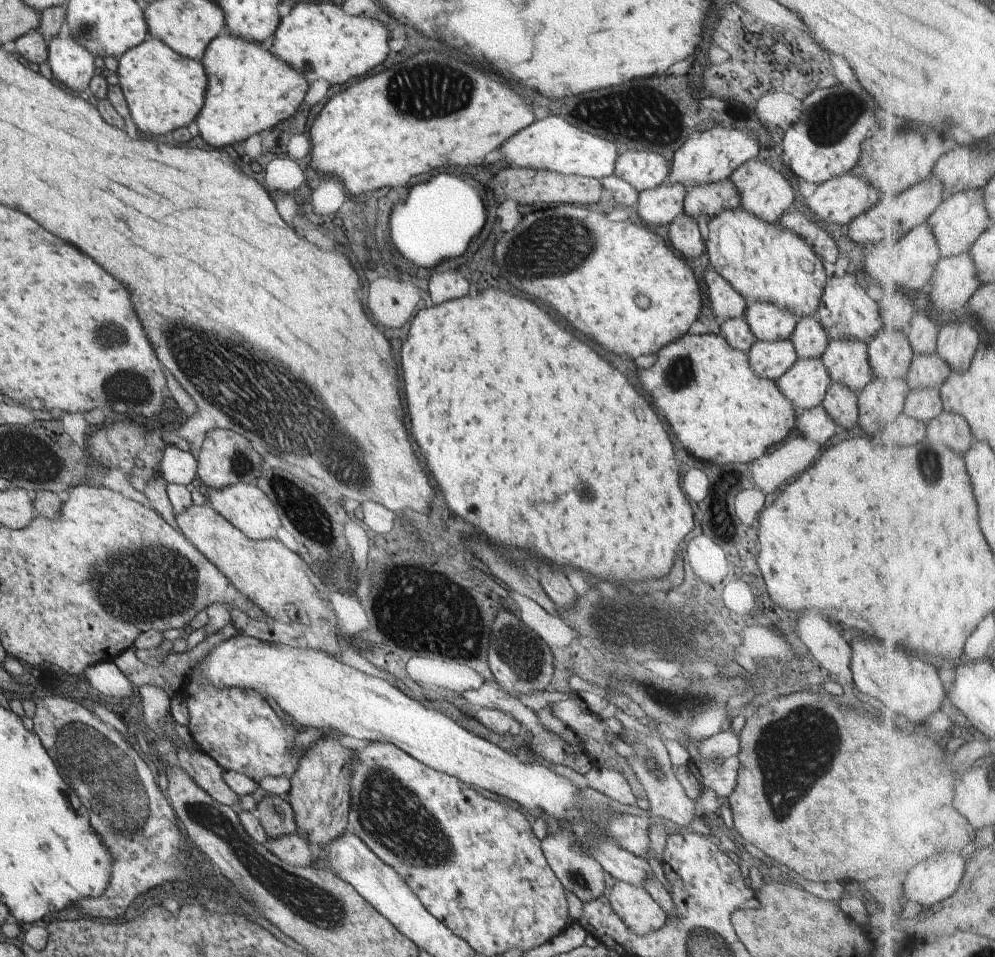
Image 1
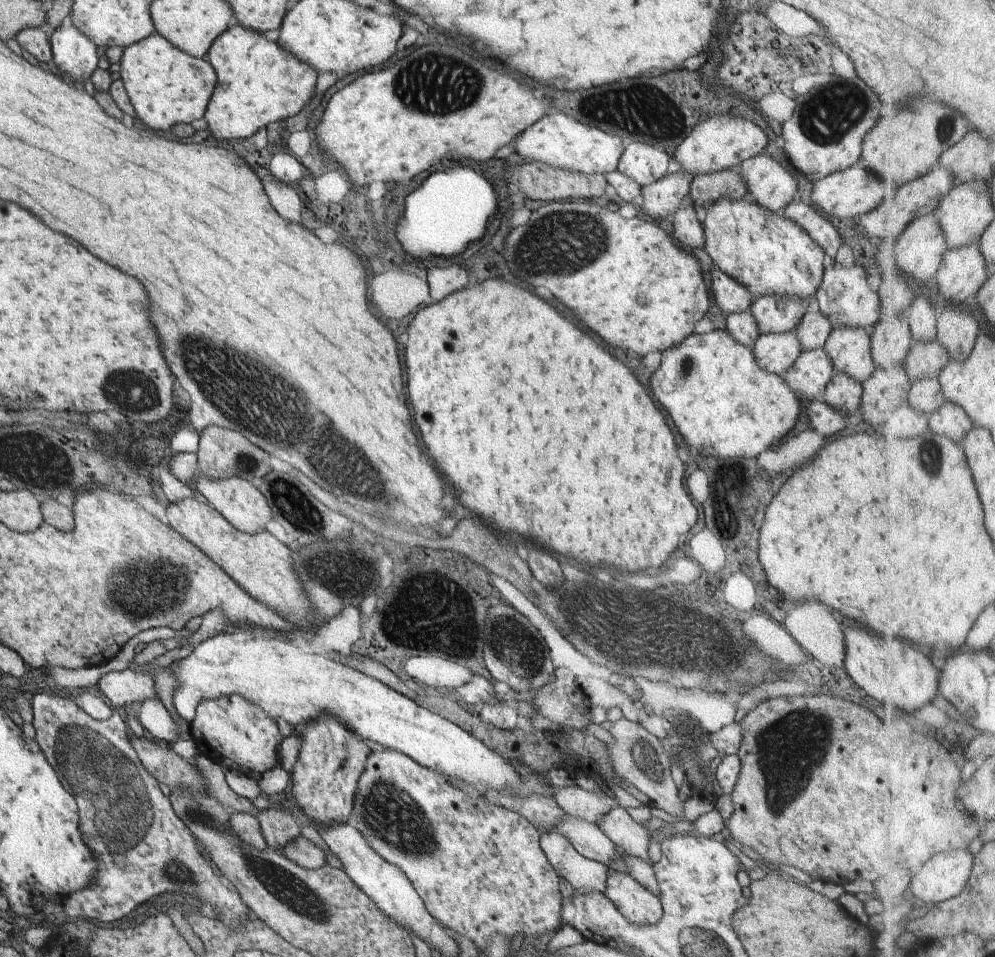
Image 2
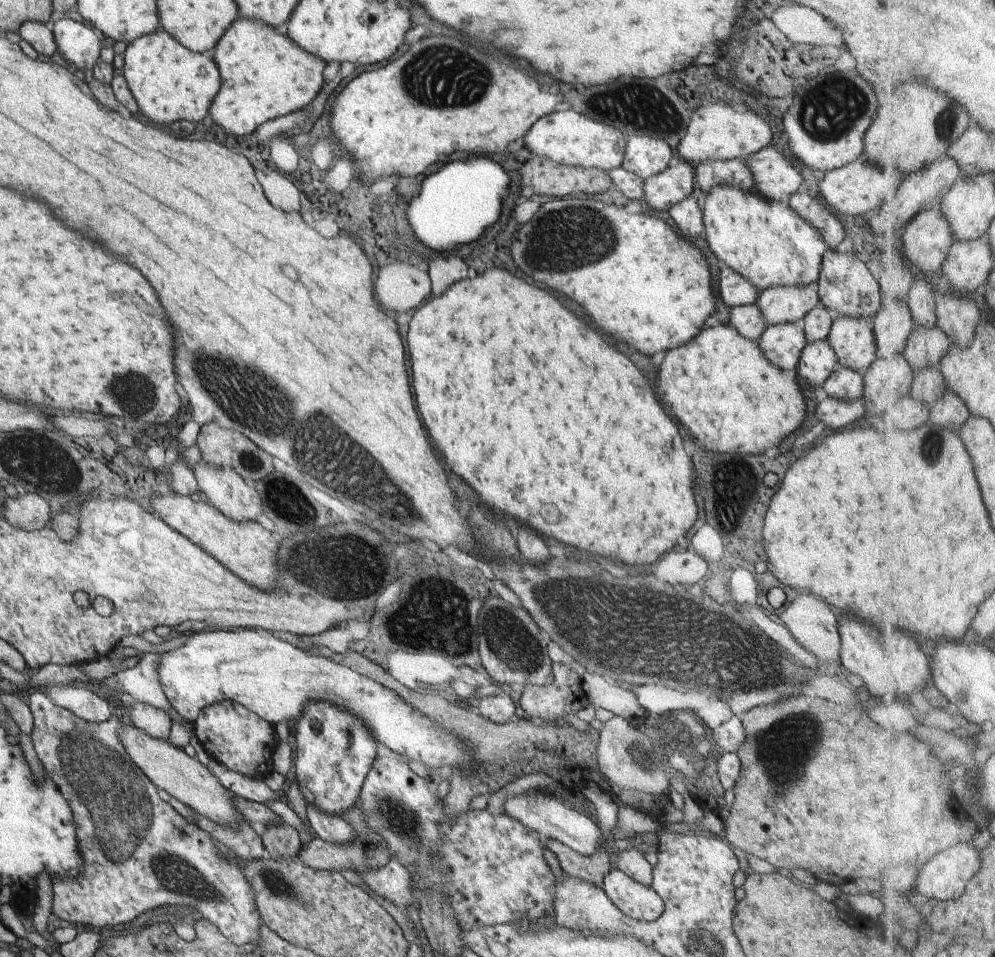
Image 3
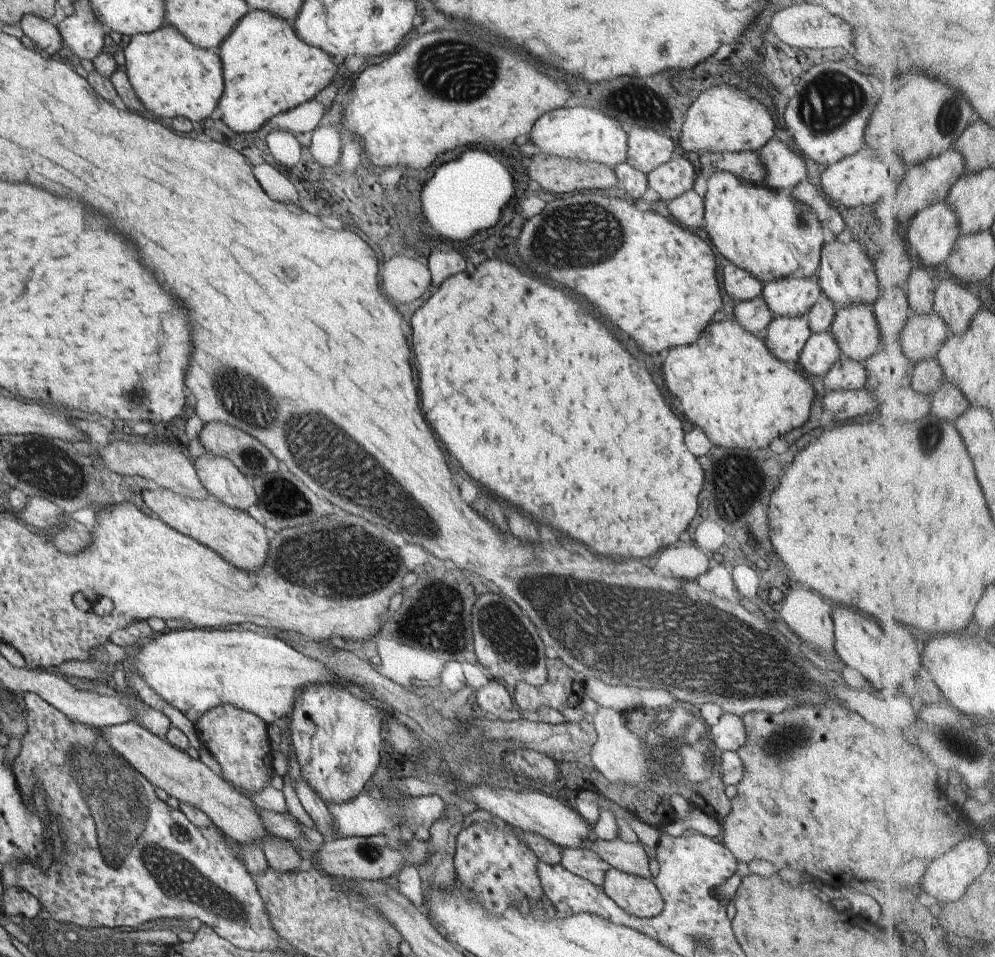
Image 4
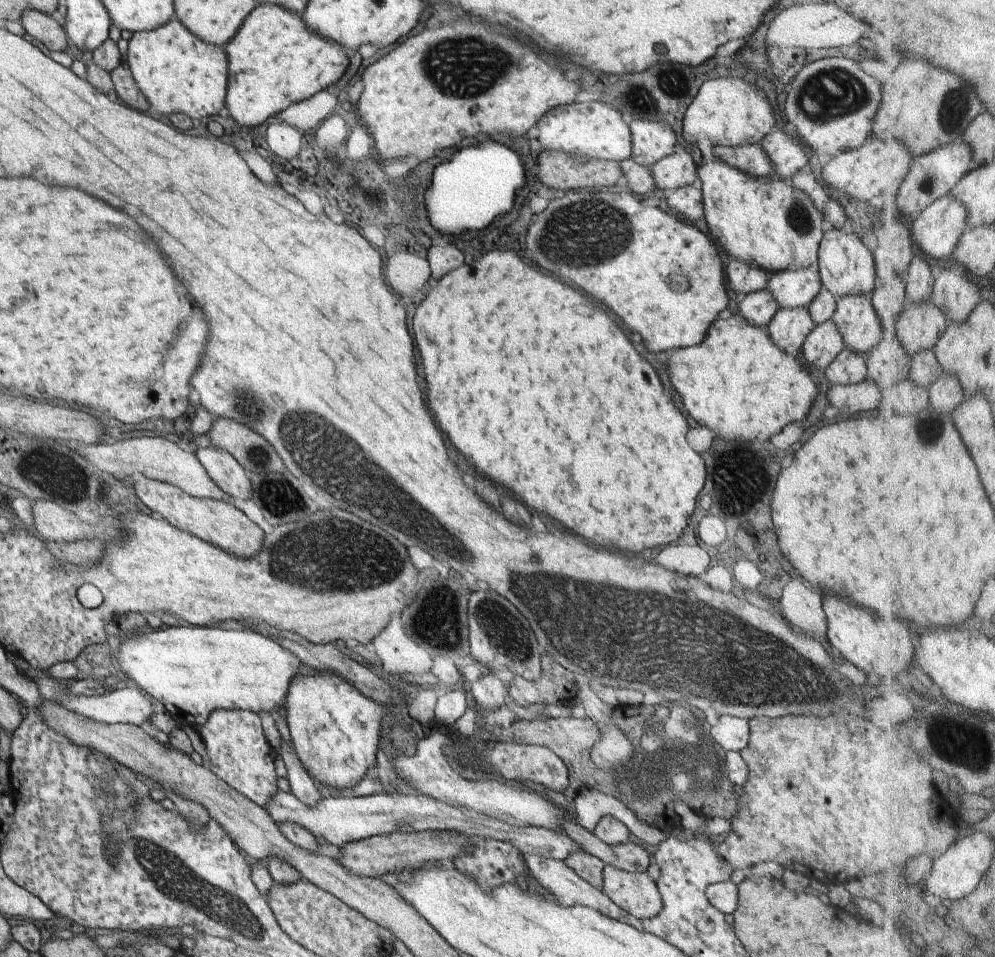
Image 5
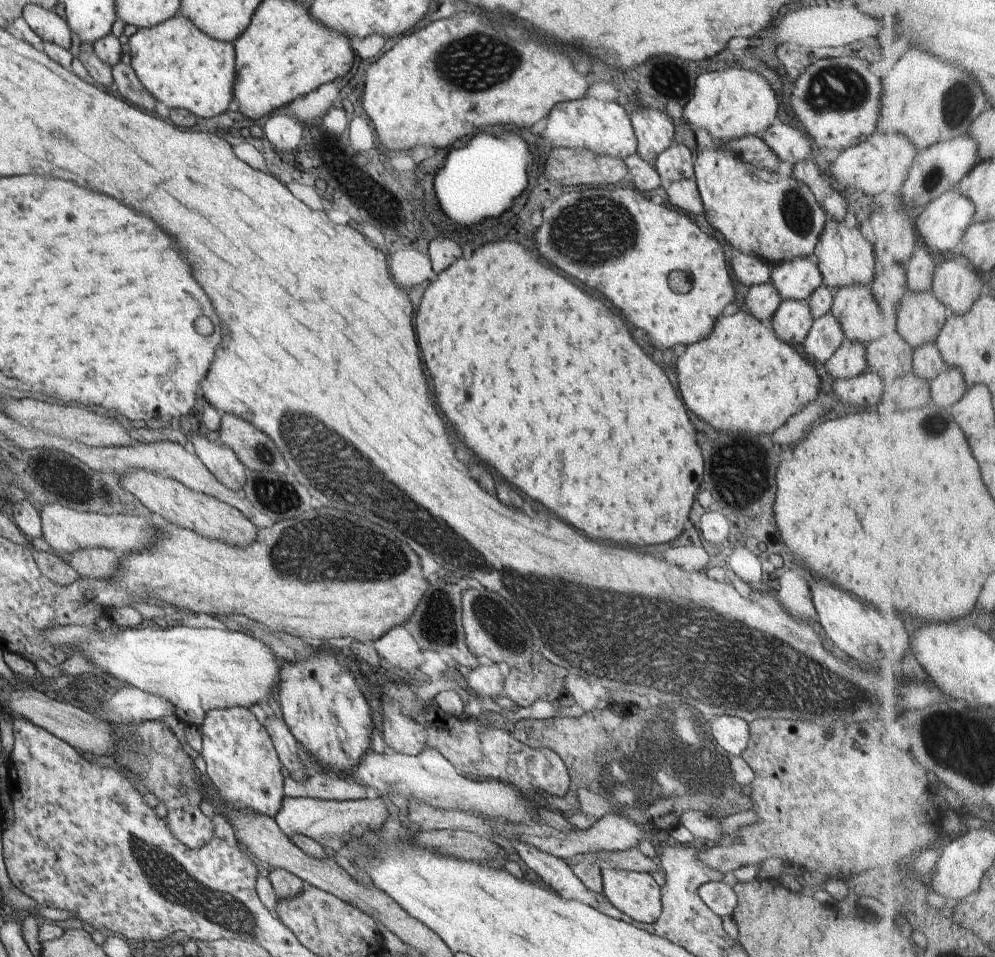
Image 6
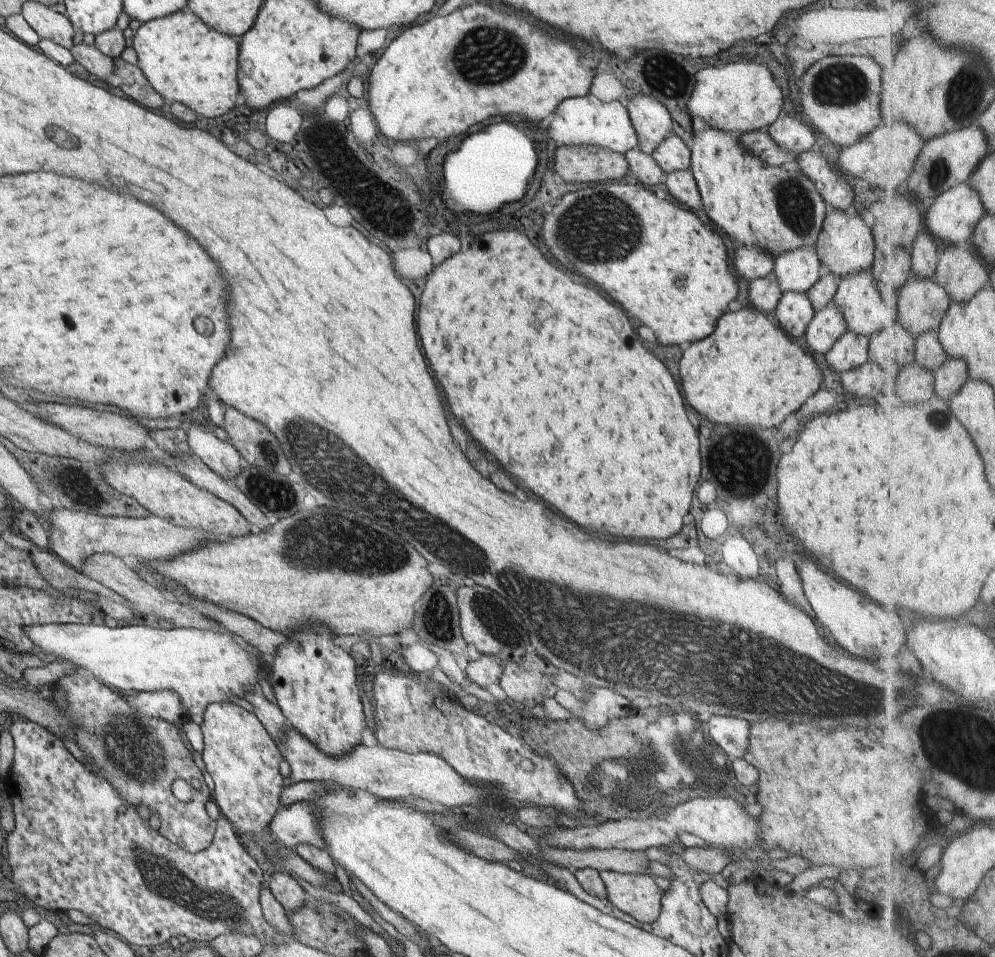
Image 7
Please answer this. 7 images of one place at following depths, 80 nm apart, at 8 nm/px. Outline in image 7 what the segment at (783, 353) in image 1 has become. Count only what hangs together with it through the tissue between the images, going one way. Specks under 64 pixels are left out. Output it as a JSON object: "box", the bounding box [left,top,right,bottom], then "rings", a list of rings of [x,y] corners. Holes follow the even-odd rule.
{"box":[774,292,815,338],"rings":[[[784,292],[774,312],[774,322],[792,338],[805,335],[815,316],[814,306],[807,293]]]}

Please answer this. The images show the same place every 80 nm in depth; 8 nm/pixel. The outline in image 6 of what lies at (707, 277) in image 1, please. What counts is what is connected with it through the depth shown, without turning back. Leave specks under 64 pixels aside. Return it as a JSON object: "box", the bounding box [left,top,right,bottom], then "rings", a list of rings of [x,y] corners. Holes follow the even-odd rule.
{"box":[730,251,773,287],"rings":[[[738,251],[733,260],[730,260],[730,266],[734,272],[734,278],[748,287],[754,284],[765,284],[771,280],[773,265],[760,256]]]}

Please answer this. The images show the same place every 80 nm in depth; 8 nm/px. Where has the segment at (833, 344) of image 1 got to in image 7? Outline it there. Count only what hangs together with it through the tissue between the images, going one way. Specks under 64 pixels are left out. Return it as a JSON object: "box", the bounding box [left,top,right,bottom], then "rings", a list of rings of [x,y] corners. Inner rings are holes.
{"box":[833,271,900,337],"rings":[[[868,271],[858,272],[858,274],[848,274],[838,278],[837,292],[833,298],[835,308],[844,316],[846,324],[848,324],[848,331],[862,334],[862,336],[870,337],[880,332],[888,326],[898,327],[900,322],[900,306],[898,297],[884,297],[876,284],[874,278]]]}

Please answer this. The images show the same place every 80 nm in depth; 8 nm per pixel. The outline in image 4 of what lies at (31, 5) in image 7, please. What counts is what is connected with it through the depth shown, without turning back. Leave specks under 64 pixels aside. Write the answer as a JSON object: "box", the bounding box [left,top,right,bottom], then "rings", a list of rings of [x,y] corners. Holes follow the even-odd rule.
{"box":[20,15,63,57],"rings":[[[26,15],[21,20],[20,28],[40,50],[48,52],[51,57],[56,56],[63,46],[58,29],[42,17]]]}

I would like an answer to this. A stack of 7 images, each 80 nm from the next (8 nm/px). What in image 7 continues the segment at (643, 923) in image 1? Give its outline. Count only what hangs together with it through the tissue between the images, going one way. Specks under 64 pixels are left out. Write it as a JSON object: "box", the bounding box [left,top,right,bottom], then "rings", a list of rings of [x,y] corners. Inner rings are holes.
{"box":[599,870,663,924],"rings":[[[602,870],[599,874],[608,892],[607,899],[616,908],[620,908],[622,912],[626,912],[628,916],[632,916],[638,922],[650,924],[650,922],[656,920],[656,916],[658,916],[661,908],[663,890],[658,888],[653,880],[653,876],[649,874],[622,874],[608,870]]]}

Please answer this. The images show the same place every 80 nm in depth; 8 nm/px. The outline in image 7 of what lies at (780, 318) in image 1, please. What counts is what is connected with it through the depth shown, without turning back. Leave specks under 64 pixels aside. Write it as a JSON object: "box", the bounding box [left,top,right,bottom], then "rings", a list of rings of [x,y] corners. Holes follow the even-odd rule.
{"box":[774,246,825,293],"rings":[[[814,246],[782,252],[774,259],[774,276],[784,292],[808,293],[825,271]]]}

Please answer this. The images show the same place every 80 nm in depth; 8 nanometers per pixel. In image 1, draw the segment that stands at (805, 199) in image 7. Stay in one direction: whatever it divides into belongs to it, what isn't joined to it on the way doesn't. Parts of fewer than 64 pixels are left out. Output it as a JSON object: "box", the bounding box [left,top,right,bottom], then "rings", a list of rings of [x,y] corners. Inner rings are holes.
{"box":[705,206,827,318],"rings":[[[742,206],[724,209],[708,220],[707,225],[705,248],[710,267],[725,278],[748,305],[772,303],[799,318],[815,315],[827,278],[821,258],[803,237],[780,222],[769,223],[746,212]]]}

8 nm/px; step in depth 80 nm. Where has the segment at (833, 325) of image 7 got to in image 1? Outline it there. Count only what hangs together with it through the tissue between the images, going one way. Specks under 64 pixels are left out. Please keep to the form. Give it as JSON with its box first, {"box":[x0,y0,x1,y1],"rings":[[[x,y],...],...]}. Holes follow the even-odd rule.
{"box":[777,358,832,411],"rings":[[[800,358],[777,381],[780,392],[792,402],[794,411],[810,411],[821,406],[832,378],[822,358]]]}

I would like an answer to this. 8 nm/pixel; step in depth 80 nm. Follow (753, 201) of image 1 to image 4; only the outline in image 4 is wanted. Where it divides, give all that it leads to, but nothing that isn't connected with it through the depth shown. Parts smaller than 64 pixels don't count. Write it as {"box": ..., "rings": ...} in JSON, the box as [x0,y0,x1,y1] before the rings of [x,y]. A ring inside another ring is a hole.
{"box":[758,139,807,193],"rings":[[[773,139],[758,150],[759,160],[765,170],[764,186],[778,192],[793,193],[797,185],[807,180],[804,157],[796,154],[796,149]]]}

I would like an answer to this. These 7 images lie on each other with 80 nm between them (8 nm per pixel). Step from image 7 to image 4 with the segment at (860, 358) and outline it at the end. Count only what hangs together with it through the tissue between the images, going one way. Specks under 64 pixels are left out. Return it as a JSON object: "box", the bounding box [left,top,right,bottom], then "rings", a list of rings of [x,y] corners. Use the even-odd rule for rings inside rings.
{"box":[822,357,867,391],"rings":[[[840,357],[822,380],[829,391],[857,391],[865,388],[867,374],[864,364]]]}

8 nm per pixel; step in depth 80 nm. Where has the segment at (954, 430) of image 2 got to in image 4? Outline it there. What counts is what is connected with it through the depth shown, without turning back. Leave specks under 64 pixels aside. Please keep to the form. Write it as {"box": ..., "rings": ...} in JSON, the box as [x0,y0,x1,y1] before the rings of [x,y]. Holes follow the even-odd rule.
{"box":[933,382,973,423],"rings":[[[946,382],[935,397],[933,414],[951,423],[957,423],[973,407],[968,395],[950,382]]]}

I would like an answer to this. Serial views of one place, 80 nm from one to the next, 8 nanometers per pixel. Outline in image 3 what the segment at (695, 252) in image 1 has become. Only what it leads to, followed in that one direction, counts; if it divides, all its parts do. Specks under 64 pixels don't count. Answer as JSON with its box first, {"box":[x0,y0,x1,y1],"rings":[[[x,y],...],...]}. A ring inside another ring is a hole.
{"box":[669,194,705,240],"rings":[[[692,194],[671,206],[669,214],[678,226],[677,231],[688,240],[698,238],[705,230],[703,214]]]}

